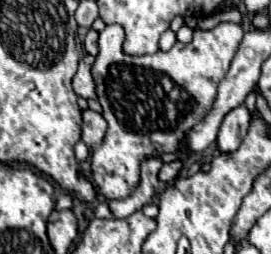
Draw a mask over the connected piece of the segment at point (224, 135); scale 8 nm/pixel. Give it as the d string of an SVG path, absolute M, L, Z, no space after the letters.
M241 104L235 110L225 114L221 128L219 128L219 134L217 134L217 148L221 152L233 152L239 148L239 144L247 136L249 118L251 118L251 114L245 104Z

